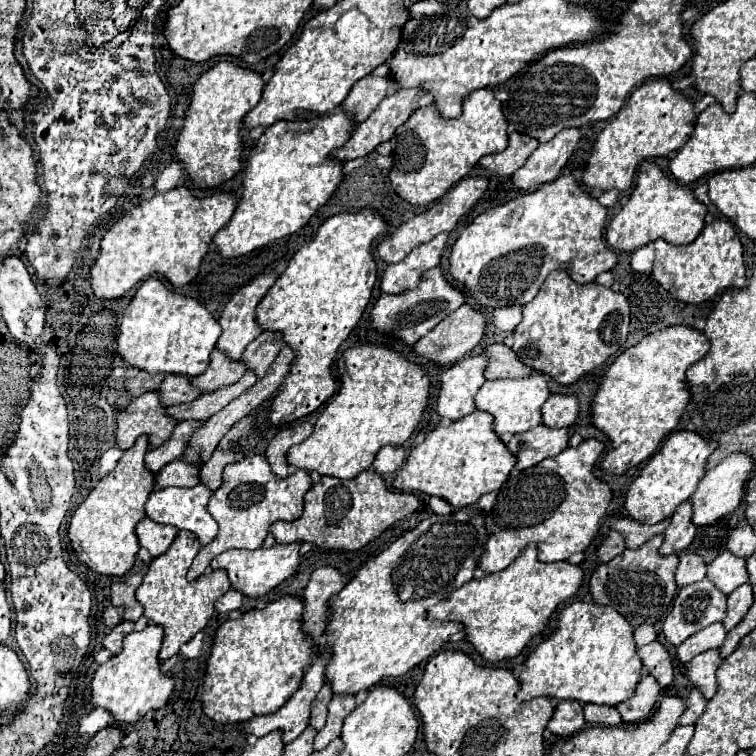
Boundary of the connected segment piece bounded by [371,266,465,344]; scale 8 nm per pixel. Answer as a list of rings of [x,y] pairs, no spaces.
[[[437,266],[423,274],[421,284],[415,290],[407,290],[395,296],[381,294],[381,298],[375,302],[371,310],[371,326],[407,344],[415,344],[421,336],[431,332],[445,316],[455,312],[463,302],[465,302],[465,292],[459,286],[453,286],[445,278],[443,270]]]

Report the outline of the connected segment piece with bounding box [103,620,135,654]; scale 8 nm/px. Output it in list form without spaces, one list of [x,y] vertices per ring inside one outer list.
[[[125,620],[123,624],[117,624],[115,628],[111,628],[111,630],[107,632],[107,636],[105,636],[105,640],[103,640],[103,646],[105,646],[109,652],[119,654],[121,648],[123,648],[123,638],[125,638],[127,634],[131,634],[133,630],[135,630],[135,624],[129,622],[129,620]]]

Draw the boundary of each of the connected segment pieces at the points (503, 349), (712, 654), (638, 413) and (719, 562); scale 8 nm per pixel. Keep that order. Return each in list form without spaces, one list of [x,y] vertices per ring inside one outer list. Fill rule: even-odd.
[[[491,344],[485,348],[485,352],[491,356],[489,366],[485,370],[487,380],[497,380],[497,378],[523,378],[533,372],[533,368],[527,368],[517,354],[507,348],[505,344]]]
[[[711,648],[699,656],[695,656],[689,664],[687,664],[687,674],[689,680],[693,682],[693,686],[701,688],[705,698],[713,698],[717,692],[717,680],[715,680],[715,672],[721,664],[721,656],[719,656],[719,648]]]
[[[675,324],[645,336],[639,344],[627,348],[605,372],[593,400],[593,424],[611,438],[611,452],[601,460],[601,468],[623,474],[631,466],[651,458],[669,432],[679,424],[683,410],[691,402],[691,386],[685,372],[709,352],[701,330]]]
[[[725,550],[707,566],[707,578],[713,580],[721,592],[731,594],[737,586],[747,582],[747,562]]]

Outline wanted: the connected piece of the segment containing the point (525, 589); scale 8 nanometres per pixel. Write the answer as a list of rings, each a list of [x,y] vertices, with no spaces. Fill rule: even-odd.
[[[531,544],[531,548],[525,548],[505,570],[473,578],[453,590],[441,604],[429,610],[429,618],[463,622],[467,640],[487,662],[515,658],[533,636],[547,630],[553,612],[581,588],[583,576],[583,568],[571,562],[539,562],[537,548]]]

